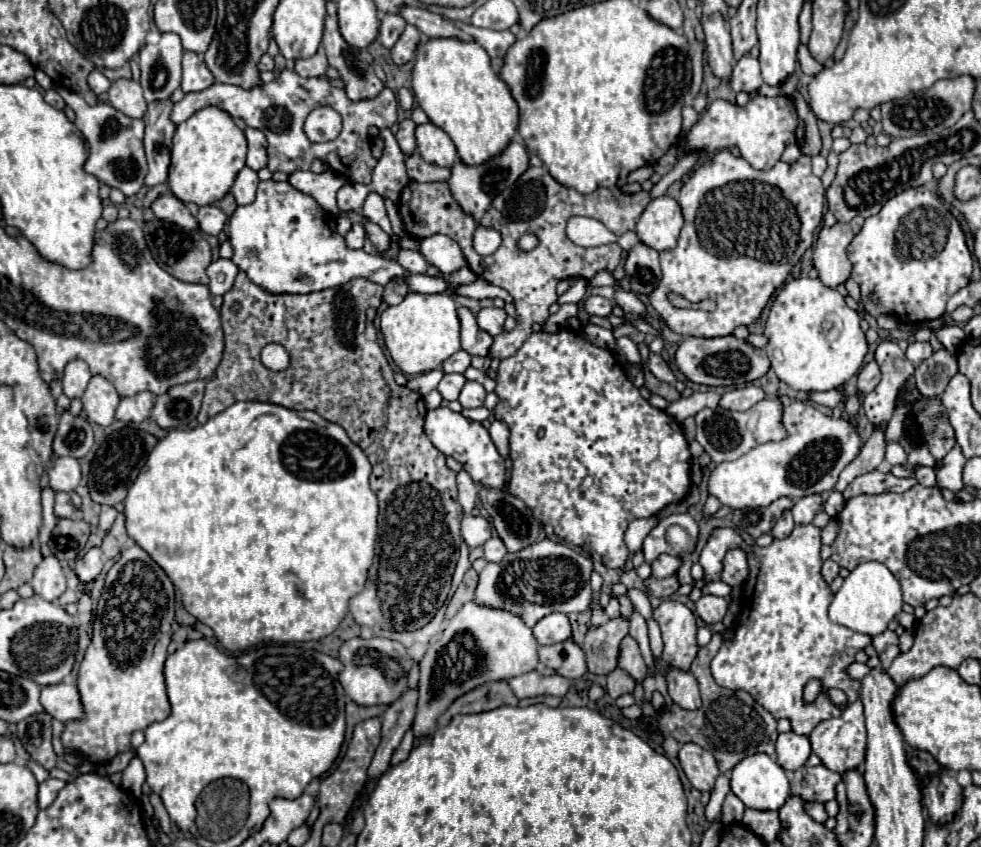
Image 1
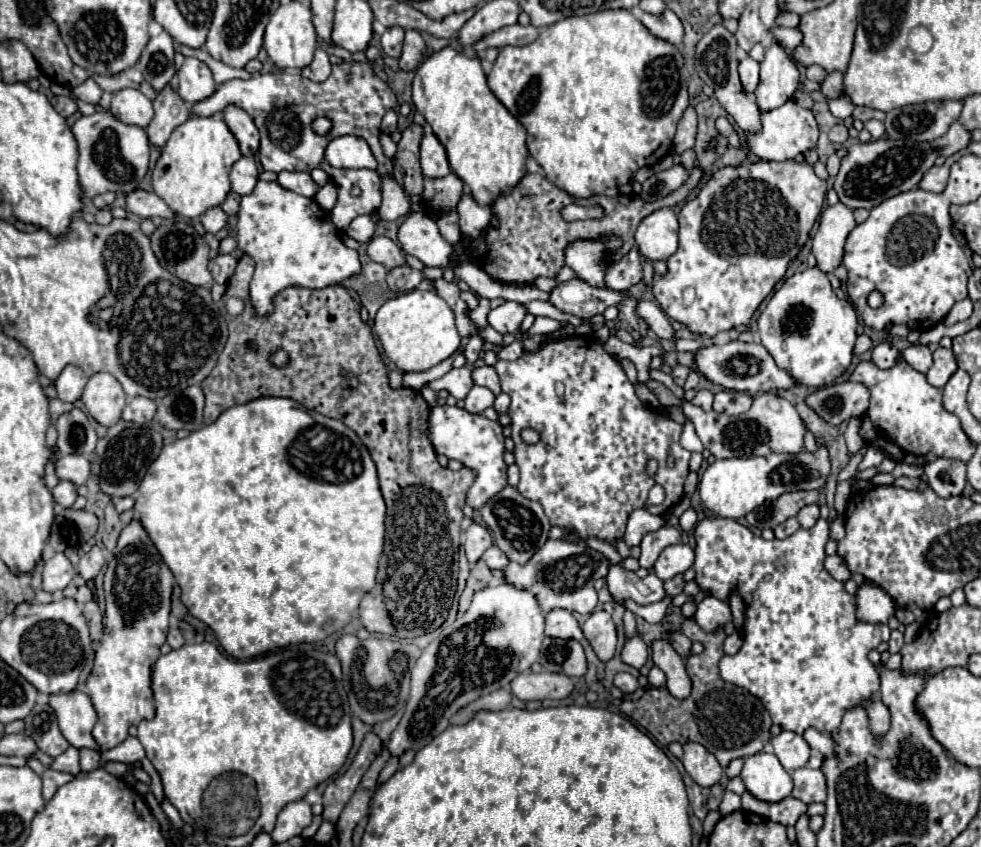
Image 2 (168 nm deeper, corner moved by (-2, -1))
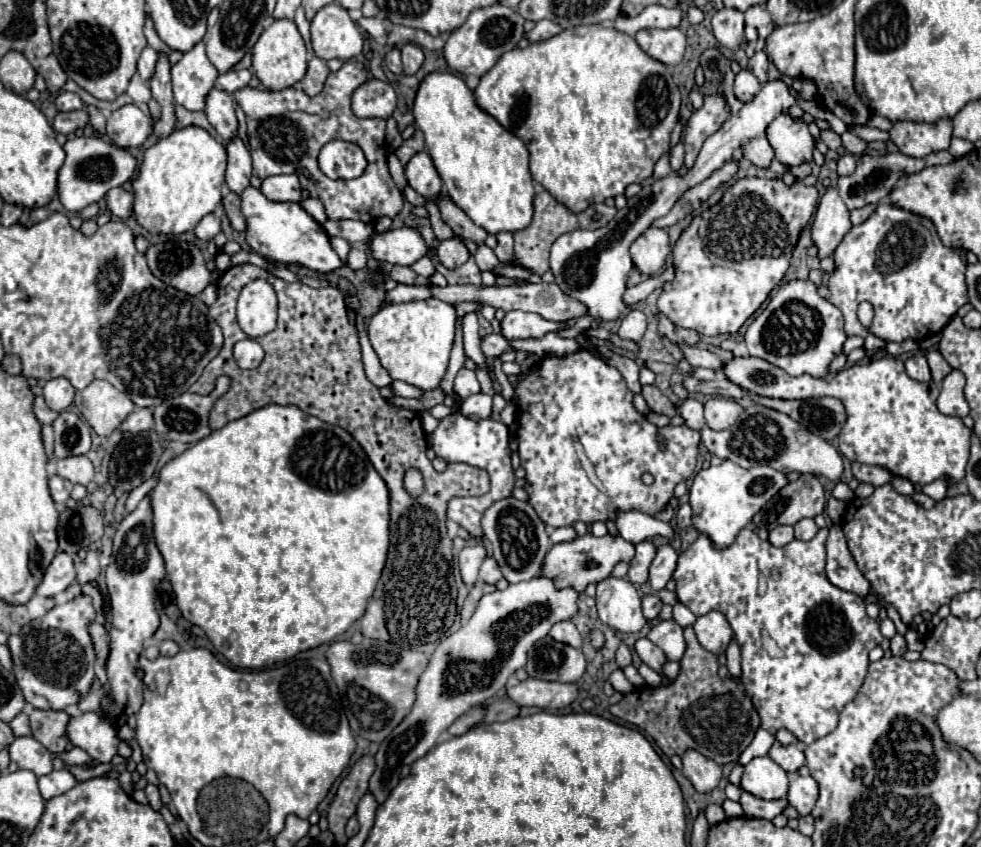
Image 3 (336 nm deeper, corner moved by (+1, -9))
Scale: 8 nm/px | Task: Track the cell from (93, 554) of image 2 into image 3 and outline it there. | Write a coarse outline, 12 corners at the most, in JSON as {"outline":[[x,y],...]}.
{"outline":[[95,551],[77,565],[77,581],[93,583],[101,573]]}

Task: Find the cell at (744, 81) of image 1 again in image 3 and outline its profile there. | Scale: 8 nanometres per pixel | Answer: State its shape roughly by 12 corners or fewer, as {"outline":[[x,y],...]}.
{"outline":[[751,71],[735,75],[733,93],[743,103],[757,95],[761,83]]}

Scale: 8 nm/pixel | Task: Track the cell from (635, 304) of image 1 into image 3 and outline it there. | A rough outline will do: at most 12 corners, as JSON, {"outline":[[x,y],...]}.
{"outline":[[681,345],[693,367],[719,371],[723,361],[711,351]]}

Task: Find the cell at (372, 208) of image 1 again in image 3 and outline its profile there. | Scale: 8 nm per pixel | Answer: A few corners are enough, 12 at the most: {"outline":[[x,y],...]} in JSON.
{"outline":[[429,257],[413,263],[417,275],[431,277],[437,271]]}

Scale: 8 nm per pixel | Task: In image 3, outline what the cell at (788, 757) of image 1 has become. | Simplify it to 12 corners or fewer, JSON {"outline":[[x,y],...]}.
{"outline":[[773,743],[769,757],[787,773],[799,771],[805,753],[797,745]]}

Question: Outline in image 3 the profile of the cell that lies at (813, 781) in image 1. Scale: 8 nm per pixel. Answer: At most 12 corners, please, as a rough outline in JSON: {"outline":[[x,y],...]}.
{"outline":[[793,777],[789,805],[809,815],[819,799],[813,777]]}

